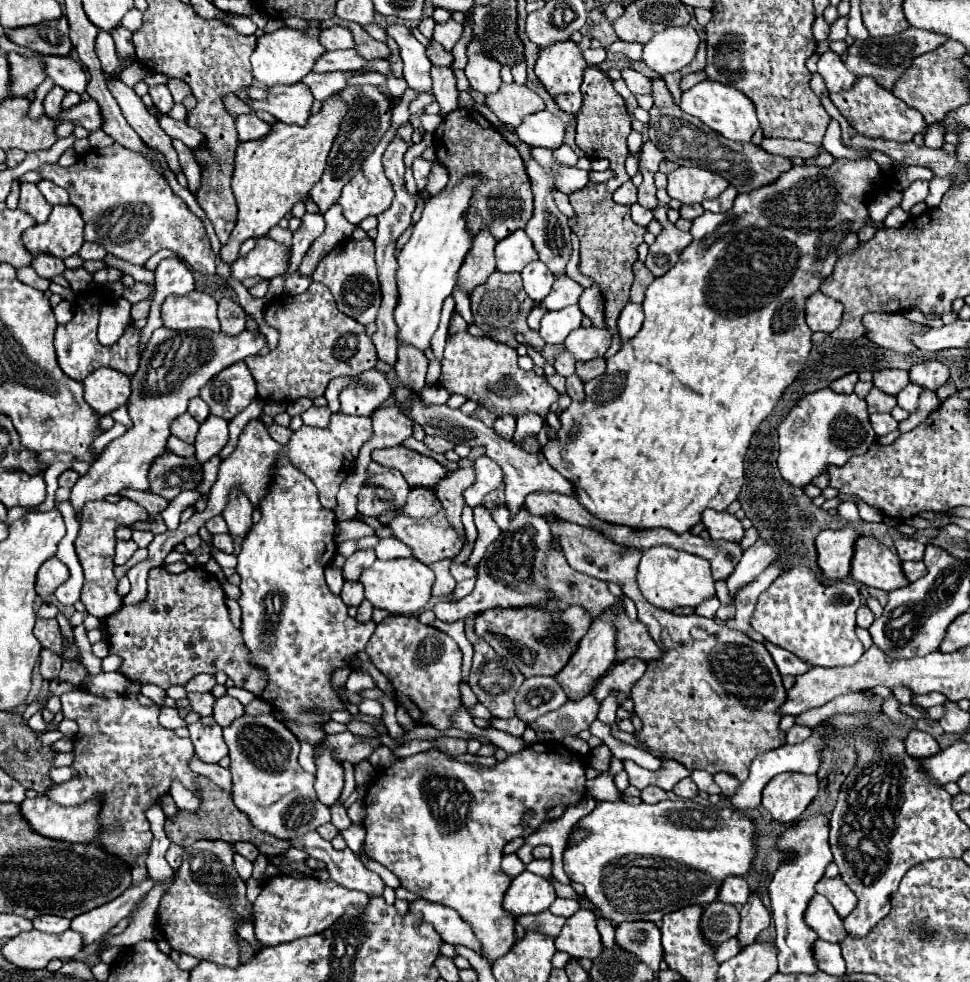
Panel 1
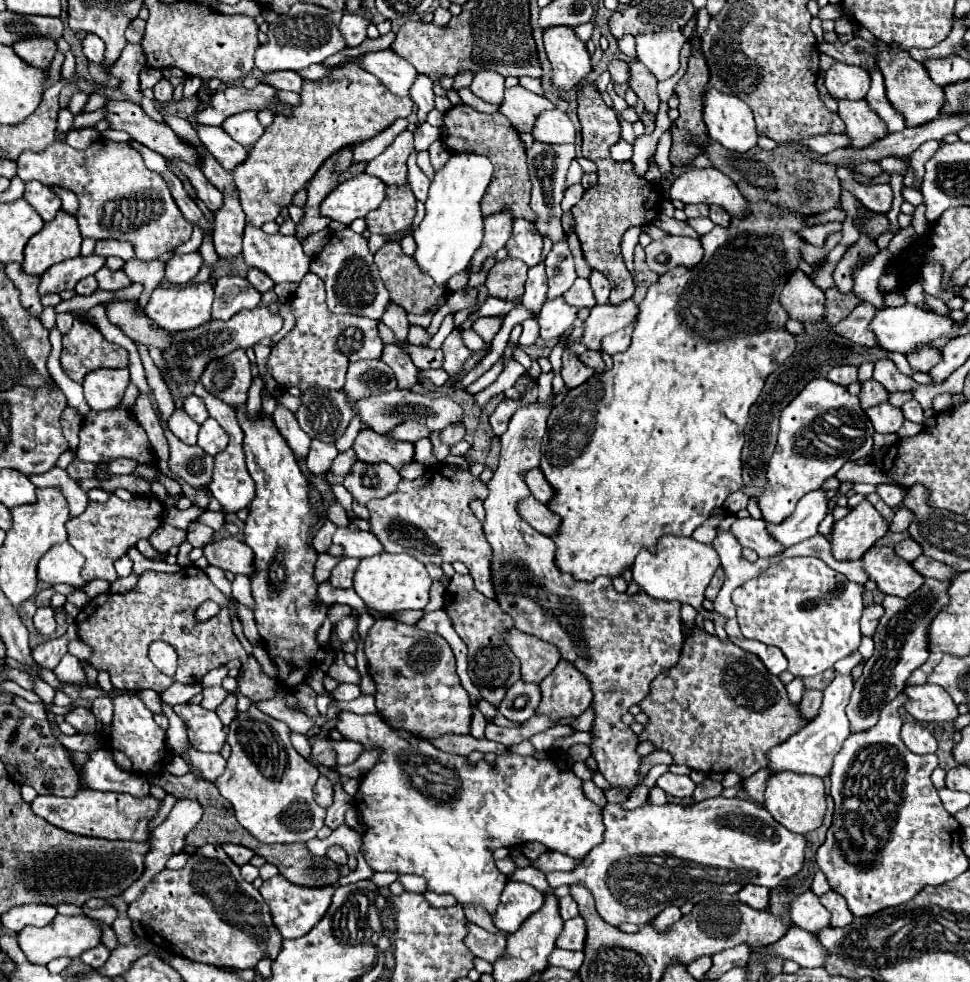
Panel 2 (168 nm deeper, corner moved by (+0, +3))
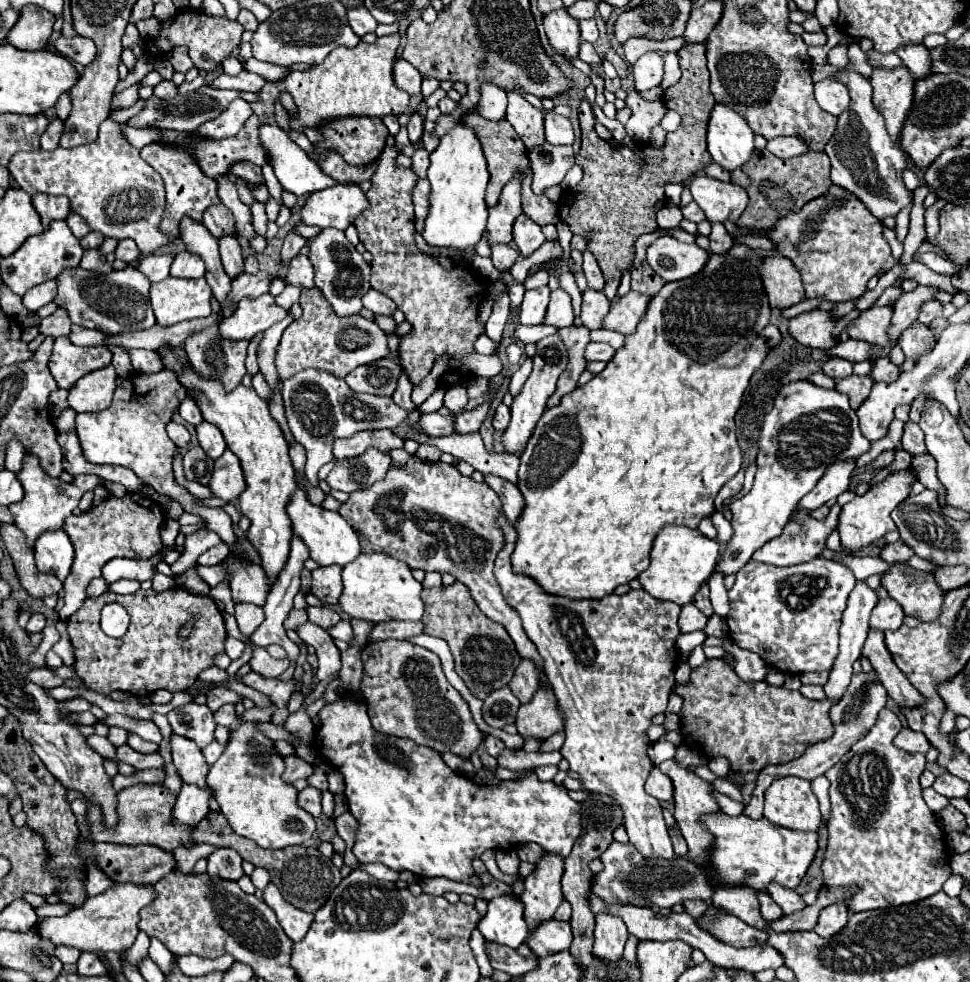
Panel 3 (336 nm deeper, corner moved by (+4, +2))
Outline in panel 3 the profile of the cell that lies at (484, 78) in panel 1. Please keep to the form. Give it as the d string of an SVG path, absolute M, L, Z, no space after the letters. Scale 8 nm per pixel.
M484 84L482 98L476 108L476 112L492 122L506 118L506 92L502 88L496 88L494 84Z

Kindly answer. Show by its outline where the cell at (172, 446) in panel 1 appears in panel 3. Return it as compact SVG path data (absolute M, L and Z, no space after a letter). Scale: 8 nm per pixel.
M32 452L24 454L22 470L16 474L16 478L20 480L20 484L24 488L24 498L8 508L14 514L14 520L16 520L14 524L26 534L28 544L34 544L42 532L62 528L66 516L70 516L72 510L78 506L82 494L92 492L96 488L96 484L100 482L98 476L78 476L74 484L66 484L60 478L52 478L44 472L44 468L40 466L40 460Z

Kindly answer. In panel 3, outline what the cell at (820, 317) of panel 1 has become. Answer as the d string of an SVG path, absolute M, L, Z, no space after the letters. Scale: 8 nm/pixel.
M782 254L764 256L760 264L760 280L772 308L784 310L804 300L800 274Z

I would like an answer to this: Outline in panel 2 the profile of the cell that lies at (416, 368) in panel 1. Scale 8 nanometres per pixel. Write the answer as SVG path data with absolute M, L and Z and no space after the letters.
M390 303L388 305L388 311L384 313L384 317L382 317L382 323L384 325L388 325L392 331L394 331L394 335L396 335L396 339L398 339L398 345L406 351L406 347L408 347L408 329L410 329L410 323L408 323L408 319L406 319L406 311L404 311L404 307L400 307L400 305L396 305L396 303Z

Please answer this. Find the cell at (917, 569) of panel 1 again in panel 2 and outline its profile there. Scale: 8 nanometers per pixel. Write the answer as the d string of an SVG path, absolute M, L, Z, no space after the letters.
M920 555L914 563L916 571L924 577L936 577L936 579L950 579L954 575L954 569L950 569L948 565L936 561L936 559L928 559L926 555Z

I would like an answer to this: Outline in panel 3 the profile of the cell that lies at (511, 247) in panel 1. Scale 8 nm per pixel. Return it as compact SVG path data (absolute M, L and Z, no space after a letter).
M522 214L514 222L514 242L518 244L522 256L530 256L536 248L540 248L546 242L546 236L536 222Z

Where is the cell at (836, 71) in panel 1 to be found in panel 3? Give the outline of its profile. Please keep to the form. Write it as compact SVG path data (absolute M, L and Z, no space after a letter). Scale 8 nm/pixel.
M832 78L814 84L814 98L820 108L832 116L840 116L848 108L848 88Z

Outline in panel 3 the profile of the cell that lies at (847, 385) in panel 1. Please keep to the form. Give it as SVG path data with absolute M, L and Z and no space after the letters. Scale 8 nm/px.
M834 356L834 358L830 358L830 360L824 362L822 370L830 378L844 378L844 376L850 376L852 374L852 362Z

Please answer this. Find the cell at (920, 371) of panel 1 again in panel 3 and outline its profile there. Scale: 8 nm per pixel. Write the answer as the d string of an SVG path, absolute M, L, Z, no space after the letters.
M914 320L914 324L910 324L910 328L906 328L898 340L898 344L902 346L906 358L920 358L920 354L926 354L934 348L936 338L932 336L930 328L918 320Z

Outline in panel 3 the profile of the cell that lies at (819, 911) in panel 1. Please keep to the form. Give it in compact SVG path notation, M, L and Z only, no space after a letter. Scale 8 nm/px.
M768 884L766 892L772 896L772 900L782 908L784 914L794 914L798 910L802 910L806 904L802 900L800 894L796 894L796 890L790 890L790 888L784 888L780 884Z

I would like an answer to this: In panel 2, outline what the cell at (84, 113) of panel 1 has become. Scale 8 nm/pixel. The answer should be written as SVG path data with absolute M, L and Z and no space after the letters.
M110 99L104 107L110 129L126 131L132 139L144 143L146 147L152 147L152 151L160 151L160 155L166 159L176 157L196 165L196 151L186 147L186 143L180 143L180 139L176 139L174 131L166 123L156 123L150 119L140 105Z

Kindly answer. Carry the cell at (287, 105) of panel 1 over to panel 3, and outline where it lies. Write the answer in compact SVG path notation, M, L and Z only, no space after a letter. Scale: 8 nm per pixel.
M208 84L188 92L188 94L178 94L172 100L160 100L158 96L150 96L148 100L144 100L144 108L142 112L138 112L136 116L132 116L128 120L128 126L132 128L160 128L160 130L176 130L176 132L194 132L200 124L204 124L204 120L212 120L212 116L218 116L232 100L238 98L240 92L236 90L216 90L210 88Z

